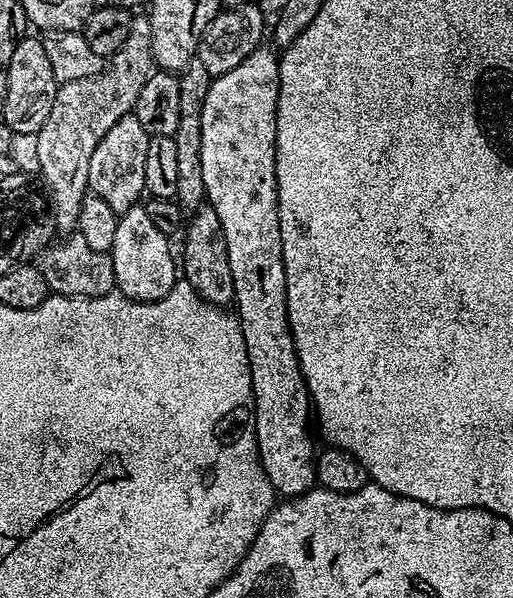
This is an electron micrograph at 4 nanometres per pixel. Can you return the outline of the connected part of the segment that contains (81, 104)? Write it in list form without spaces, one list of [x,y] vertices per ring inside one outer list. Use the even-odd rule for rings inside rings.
[[[133,18],[129,35],[119,52],[113,55],[104,70],[94,77],[61,83],[56,88],[54,105],[50,105],[50,117],[46,125],[34,136],[36,163],[40,166],[39,178],[46,188],[46,198],[52,213],[52,221],[61,236],[76,231],[78,213],[82,201],[89,194],[90,157],[98,149],[98,141],[114,129],[122,117],[133,114],[142,85],[152,76],[152,34],[147,18]]]

